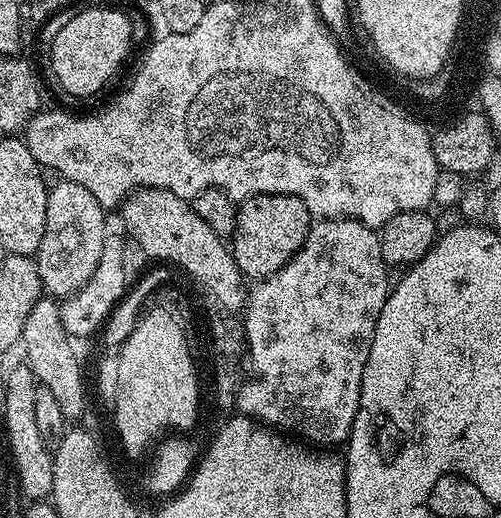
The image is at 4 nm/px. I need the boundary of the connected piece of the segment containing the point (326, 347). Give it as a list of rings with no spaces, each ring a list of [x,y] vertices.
[[[351,217],[315,220],[301,251],[280,271],[257,282],[249,294],[244,326],[249,331],[259,380],[247,385],[242,393],[243,409],[258,413],[267,426],[297,435],[311,446],[345,446],[360,407],[364,367],[368,363],[368,351],[372,351],[376,323],[392,288],[392,277],[390,281],[386,272],[388,266],[375,230]]]

